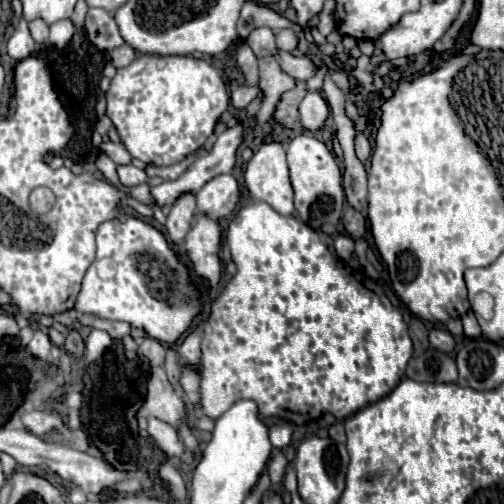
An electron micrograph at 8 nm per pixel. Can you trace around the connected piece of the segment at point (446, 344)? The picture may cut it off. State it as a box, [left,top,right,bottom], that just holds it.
[428,327,454,353]

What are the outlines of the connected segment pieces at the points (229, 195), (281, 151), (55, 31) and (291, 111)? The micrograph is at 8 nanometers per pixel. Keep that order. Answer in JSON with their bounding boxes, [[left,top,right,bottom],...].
[[196,175,240,219],[246,141,294,215],[50,19,74,49],[274,81,306,129]]

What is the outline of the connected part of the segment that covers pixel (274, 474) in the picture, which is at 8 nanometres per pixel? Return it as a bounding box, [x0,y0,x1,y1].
[268,449,286,485]

